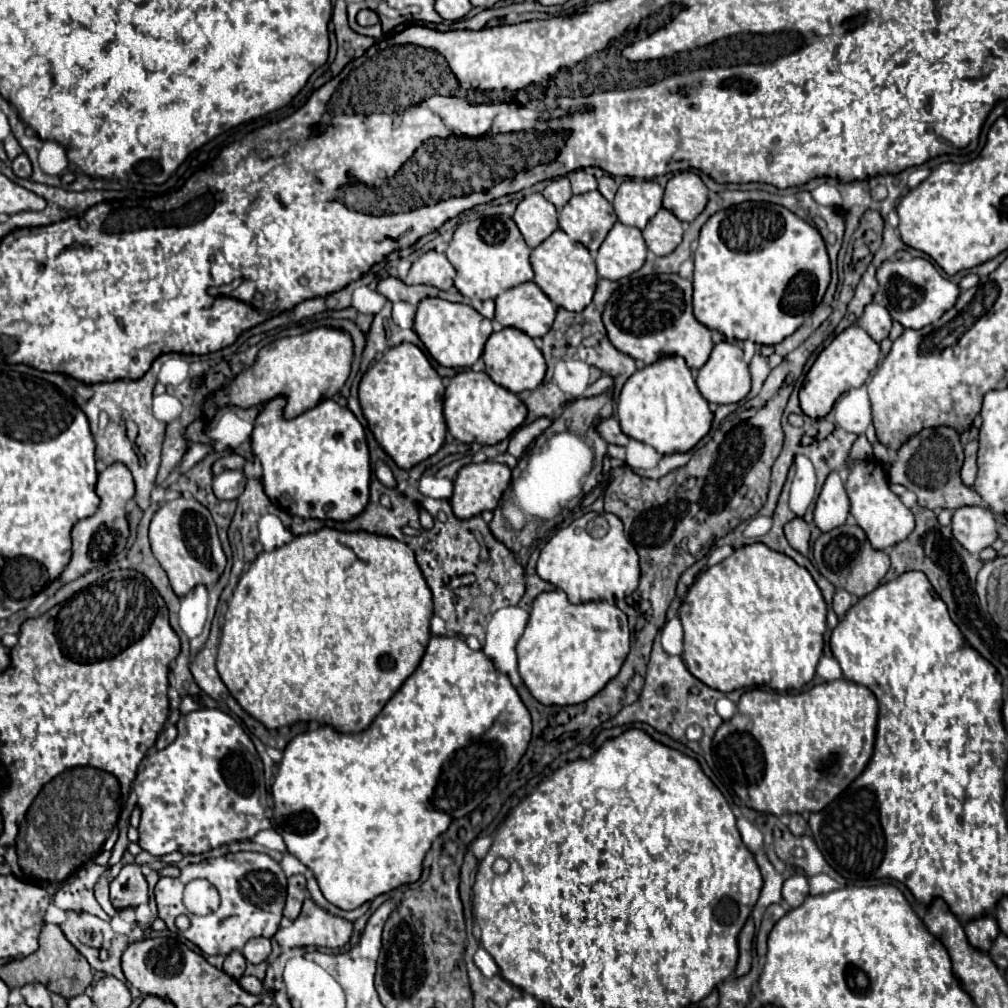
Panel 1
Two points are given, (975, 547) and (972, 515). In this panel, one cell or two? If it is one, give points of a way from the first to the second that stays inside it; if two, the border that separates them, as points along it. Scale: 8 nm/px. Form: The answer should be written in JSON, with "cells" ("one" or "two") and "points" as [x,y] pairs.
{"cells":"one","points":[[975,531]]}

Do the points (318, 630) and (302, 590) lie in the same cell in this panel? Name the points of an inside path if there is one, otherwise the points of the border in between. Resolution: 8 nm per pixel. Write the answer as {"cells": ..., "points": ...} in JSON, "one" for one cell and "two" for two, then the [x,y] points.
{"cells":"one","points":[[309,607]]}

